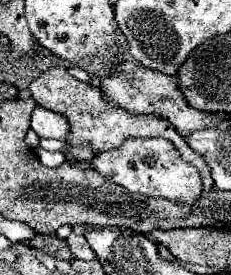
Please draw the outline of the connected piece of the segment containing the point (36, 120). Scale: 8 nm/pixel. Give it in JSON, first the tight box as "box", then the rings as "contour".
{"box":[31,106,69,140],"contour":[[[37,106],[31,114],[31,128],[39,138],[55,138],[55,140],[67,140],[69,124],[65,122],[65,116],[57,112],[49,112],[47,108]]]}

